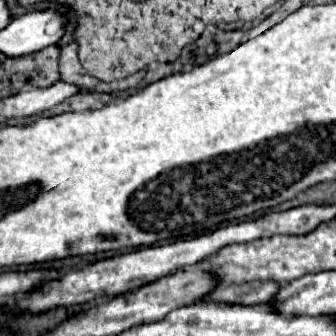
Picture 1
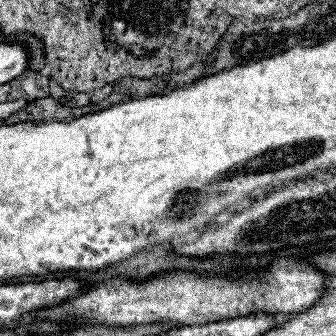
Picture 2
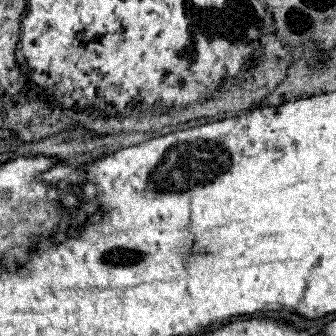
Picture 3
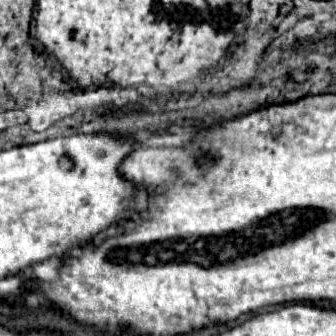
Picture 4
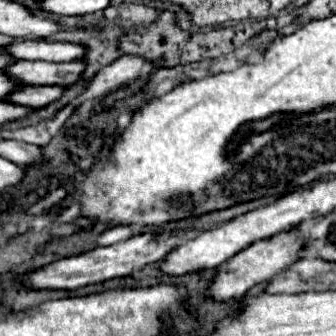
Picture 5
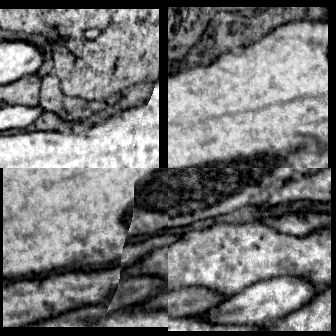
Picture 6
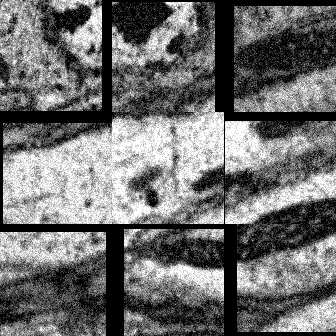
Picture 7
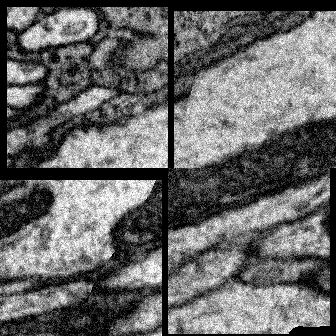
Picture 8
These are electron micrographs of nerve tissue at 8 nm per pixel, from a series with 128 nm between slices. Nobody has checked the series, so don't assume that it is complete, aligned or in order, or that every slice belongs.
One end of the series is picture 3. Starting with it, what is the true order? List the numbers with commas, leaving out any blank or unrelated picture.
3, 4, 7, 2, 6, 1, 8, 5

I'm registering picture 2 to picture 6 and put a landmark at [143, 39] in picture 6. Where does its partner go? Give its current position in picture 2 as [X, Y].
[156, 20]

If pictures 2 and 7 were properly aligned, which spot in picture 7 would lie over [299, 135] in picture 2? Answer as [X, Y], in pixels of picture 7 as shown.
[300, 143]

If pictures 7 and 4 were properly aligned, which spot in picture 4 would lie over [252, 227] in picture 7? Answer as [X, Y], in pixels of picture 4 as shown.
[239, 231]

